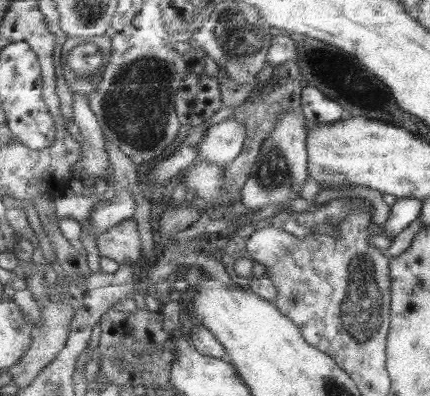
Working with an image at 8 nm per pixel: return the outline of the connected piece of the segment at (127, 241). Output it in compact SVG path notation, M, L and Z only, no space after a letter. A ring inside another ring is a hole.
M132 219L124 220L96 238L101 256L111 258L120 266L143 261L141 230Z

